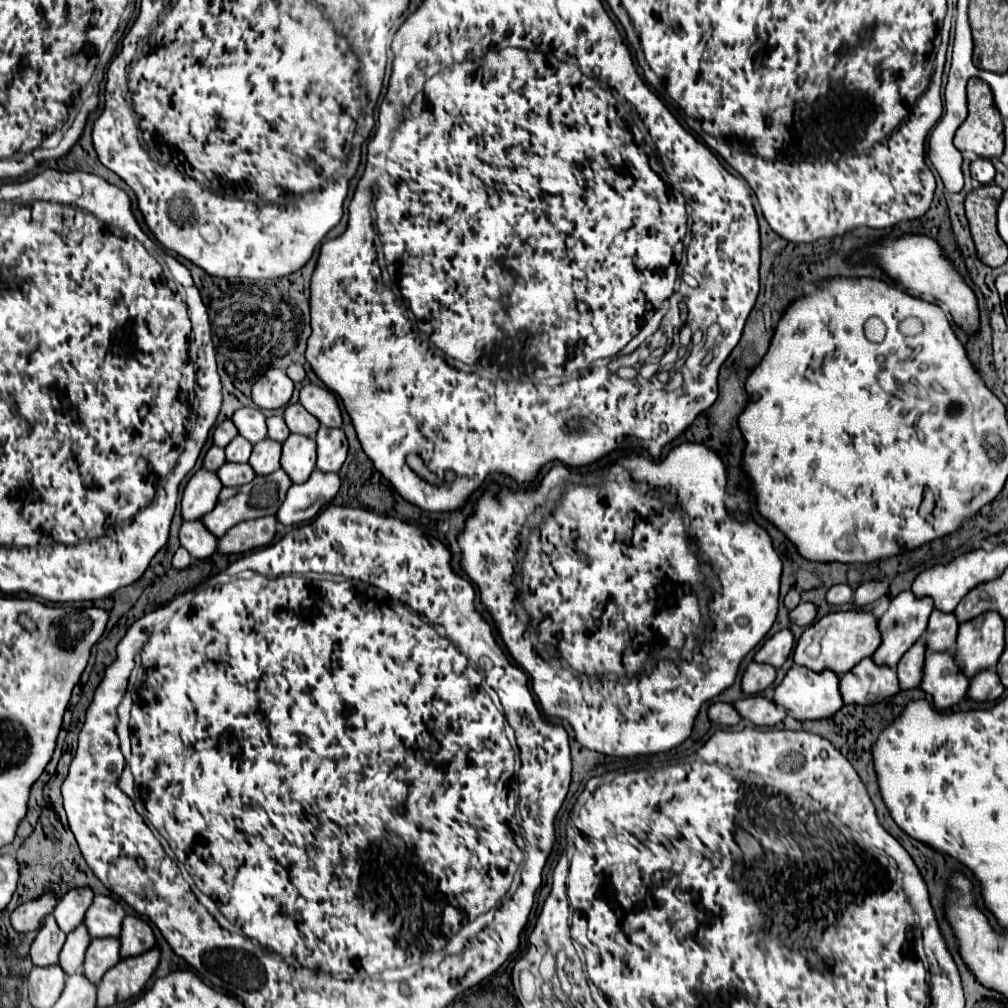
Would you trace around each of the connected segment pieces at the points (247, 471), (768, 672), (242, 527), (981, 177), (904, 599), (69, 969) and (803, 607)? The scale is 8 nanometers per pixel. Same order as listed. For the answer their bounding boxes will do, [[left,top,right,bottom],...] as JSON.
[[217,462,255,486],[741,662,777,694],[219,516,277,554],[971,158,995,184],[873,590,935,668],[59,922,91,974],[791,602,817,626]]

